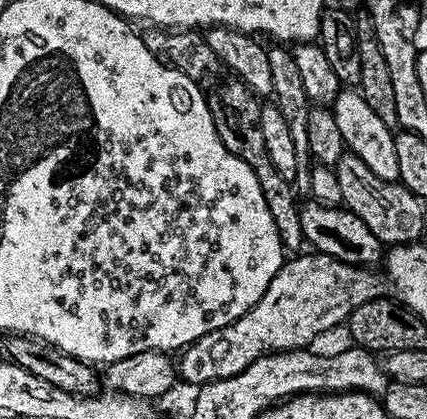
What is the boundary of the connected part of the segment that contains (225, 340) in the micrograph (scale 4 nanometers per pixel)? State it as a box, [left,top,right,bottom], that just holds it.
[178,252,381,387]

